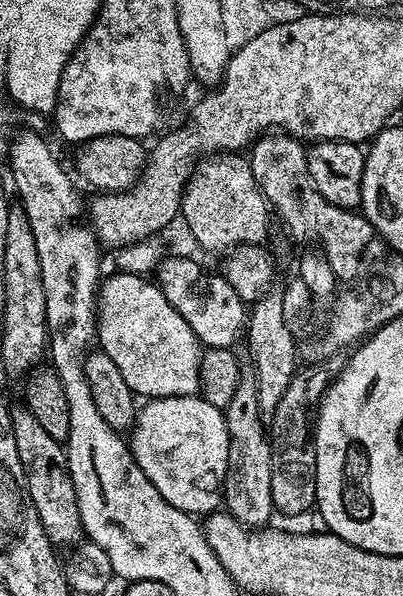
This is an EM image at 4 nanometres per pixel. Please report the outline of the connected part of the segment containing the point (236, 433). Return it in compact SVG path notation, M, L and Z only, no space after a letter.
M244 377L238 382L238 389L229 406L224 409L228 433L230 434L230 468L226 471L224 507L236 521L245 527L262 529L273 515L274 482L272 469L276 458L275 448L270 448L266 436L264 416L258 404L258 381L254 377Z

